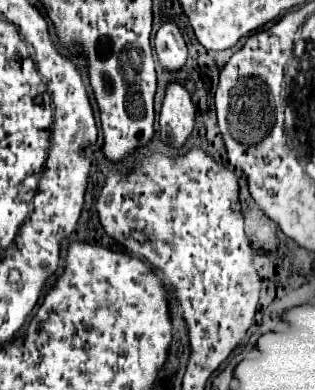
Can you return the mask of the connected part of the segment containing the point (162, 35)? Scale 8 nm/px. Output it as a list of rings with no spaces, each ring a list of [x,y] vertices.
[[[168,20],[160,26],[160,30],[154,36],[154,48],[158,54],[158,60],[170,70],[176,72],[186,62],[186,42],[182,38],[182,32],[174,20]]]

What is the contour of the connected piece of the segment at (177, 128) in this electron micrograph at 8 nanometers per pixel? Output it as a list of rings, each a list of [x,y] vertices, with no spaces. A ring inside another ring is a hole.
[[[170,82],[166,86],[166,94],[160,108],[162,134],[170,136],[176,146],[182,146],[194,128],[194,116],[196,108],[190,100],[188,90],[178,82]]]

